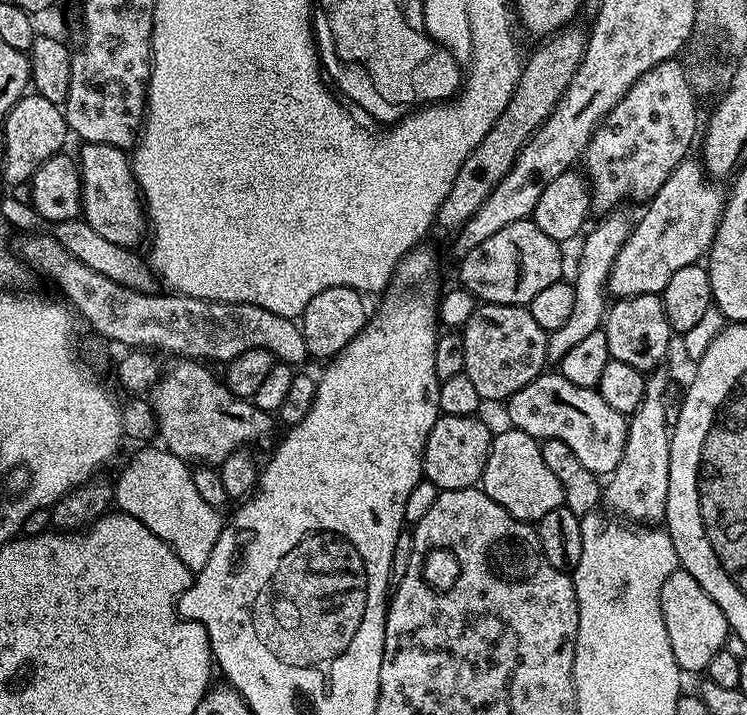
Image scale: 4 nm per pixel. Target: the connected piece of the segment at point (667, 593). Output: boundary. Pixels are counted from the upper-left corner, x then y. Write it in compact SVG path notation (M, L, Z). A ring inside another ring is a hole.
M677 570L666 578L666 583L662 586L662 622L666 622L666 635L670 637L670 650L674 650L674 662L678 662L681 673L688 672L703 673L710 666L710 658L714 654L725 651L727 640L730 640L730 629L718 602L698 586L698 582L689 572Z

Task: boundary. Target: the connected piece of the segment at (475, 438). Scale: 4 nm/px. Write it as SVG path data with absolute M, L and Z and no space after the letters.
M441 415L434 430L430 430L424 447L423 479L434 482L436 488L445 492L479 485L493 435L493 429L488 429L476 416Z

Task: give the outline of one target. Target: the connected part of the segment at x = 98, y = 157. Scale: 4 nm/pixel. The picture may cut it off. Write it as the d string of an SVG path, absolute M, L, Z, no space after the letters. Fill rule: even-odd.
M102 142L81 143L78 163L82 182L82 219L109 242L131 249L146 236L146 209L140 189L132 177L132 161L123 148L106 146Z

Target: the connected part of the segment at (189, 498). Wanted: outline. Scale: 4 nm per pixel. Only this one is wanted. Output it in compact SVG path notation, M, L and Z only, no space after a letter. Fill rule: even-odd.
M152 446L141 447L144 449L121 470L120 477L115 477L115 507L130 514L130 518L138 518L138 522L142 522L142 526L146 526L150 534L158 534L158 538L162 538L162 542L172 547L174 554L178 554L180 561L195 574L202 571L210 559L210 550L214 550L214 542L218 542L220 531L224 529L225 517L220 517L221 509L207 505L202 494L198 494L198 486L194 486L192 468L182 458L178 458L163 446L148 447Z

